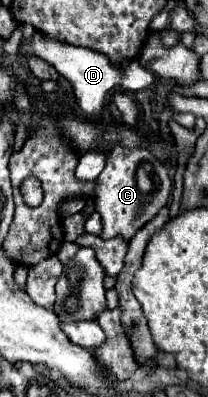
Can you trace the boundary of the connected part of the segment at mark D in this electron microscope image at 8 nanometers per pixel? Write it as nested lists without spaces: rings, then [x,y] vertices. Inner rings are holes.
[[[38,31],[30,39],[20,41],[18,53],[24,55],[24,57],[38,57],[42,61],[48,61],[64,79],[68,79],[72,83],[72,89],[76,91],[74,95],[76,95],[78,107],[90,119],[98,119],[102,115],[104,101],[106,101],[110,89],[120,85],[126,91],[140,91],[140,89],[146,89],[150,85],[156,85],[158,79],[160,79],[160,77],[156,77],[156,73],[142,67],[138,59],[128,61],[128,65],[114,65],[104,53],[98,53],[98,51],[86,49],[86,47],[66,45],[66,43],[54,41],[54,39],[42,35]]]

